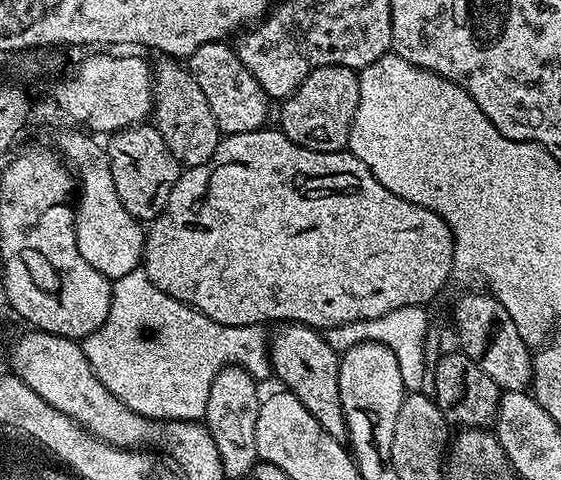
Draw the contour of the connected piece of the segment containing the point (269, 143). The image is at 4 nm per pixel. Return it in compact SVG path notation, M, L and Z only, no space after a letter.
M273 126L256 128L254 132L244 132L243 134L228 134L221 138L218 142L218 148L214 154L202 165L194 168L186 167L182 171L179 182L175 182L175 190L171 190L171 198L165 207L165 213L157 217L148 225L147 235L145 237L145 251L143 253L143 267L147 278L151 278L151 282L155 282L155 286L159 286L159 290L163 290L163 294L167 294L171 298L175 298L184 304L190 304L192 308L196 308L207 318L211 318L220 324L227 326L247 326L248 324L264 325L265 320L281 320L277 322L292 322L295 324L308 324L310 328L318 330L328 330L346 324L347 322L359 322L367 318L383 318L383 314L391 314L391 310L399 310L400 308L416 308L425 306L425 303L444 286L455 272L455 253L453 251L453 231L447 226L447 222L439 214L435 214L430 208L423 206L415 206L411 202L407 202L403 198L399 198L399 194L391 194L391 190L387 190L387 186L383 186L375 178L375 174L371 174L371 170L367 170L367 166L363 166L363 162L359 162L359 158L355 158L352 152L346 150L344 152L320 152L319 150L307 150L303 146L299 146L295 142L291 142L291 138L287 138L284 133Z

